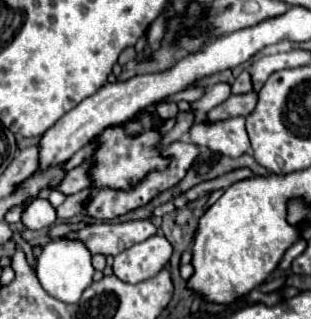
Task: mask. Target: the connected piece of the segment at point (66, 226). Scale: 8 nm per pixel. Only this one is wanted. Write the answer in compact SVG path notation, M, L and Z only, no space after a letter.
M79 221L79 223L57 223L51 227L49 231L49 237L61 237L69 231L77 231L77 229L83 229L87 225L87 221Z

